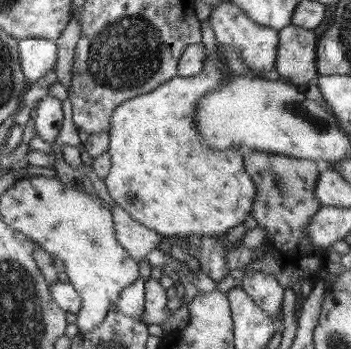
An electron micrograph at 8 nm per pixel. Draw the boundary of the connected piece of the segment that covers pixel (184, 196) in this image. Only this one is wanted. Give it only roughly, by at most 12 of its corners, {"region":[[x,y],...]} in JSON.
{"region":[[206,67],[110,119],[108,194],[163,237],[220,239],[257,195],[244,149],[196,128],[229,77]]}

